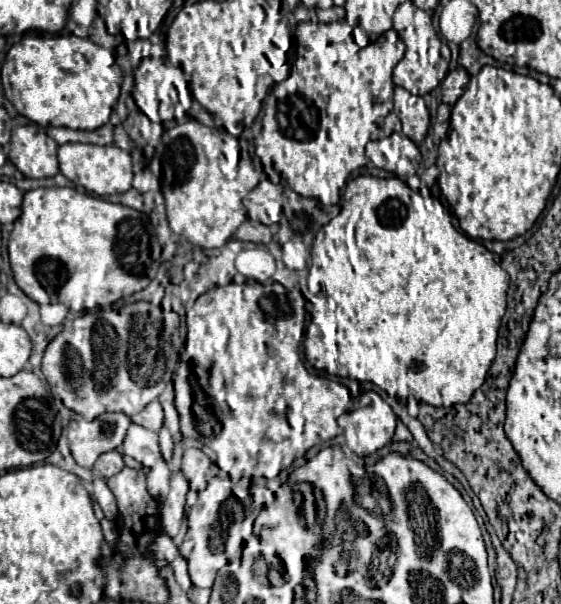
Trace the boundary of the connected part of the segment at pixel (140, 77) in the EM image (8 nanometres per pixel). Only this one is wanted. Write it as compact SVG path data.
M145 58L135 71L135 87L132 96L137 107L148 118L151 118L149 117L149 105L159 104L158 113L162 120L162 112L168 112L168 110L162 110L162 104L172 102L172 106L174 106L174 110L172 110L174 120L181 122L187 117L186 115L188 115L190 106L194 101L191 93L183 70L172 65L167 58Z

